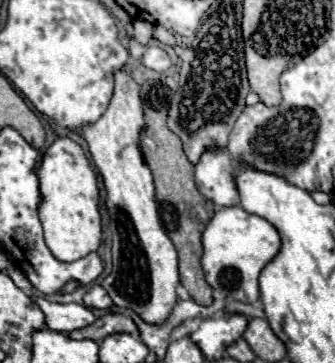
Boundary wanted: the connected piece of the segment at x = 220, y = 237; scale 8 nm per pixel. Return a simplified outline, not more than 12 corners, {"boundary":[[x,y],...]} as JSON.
{"boundary":[[240,206],[202,234],[208,284],[260,298],[258,276],[280,252],[278,230]]}

